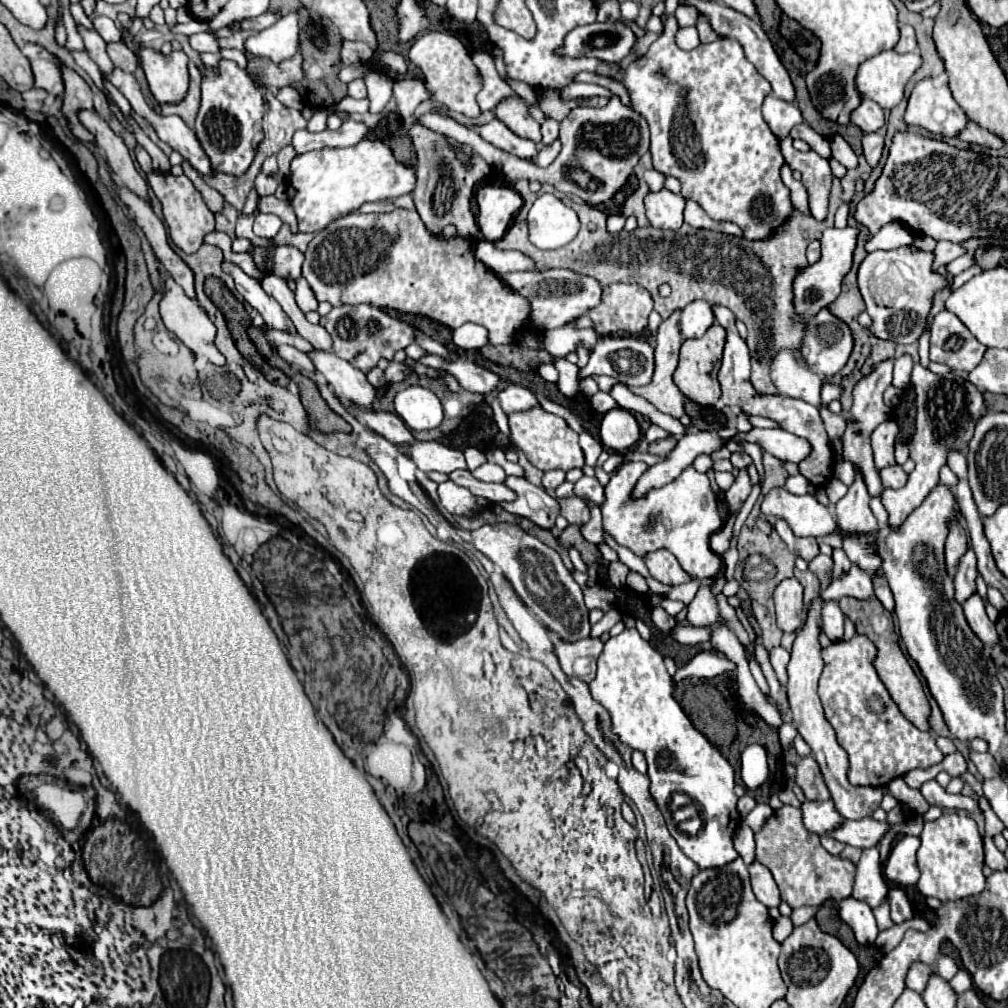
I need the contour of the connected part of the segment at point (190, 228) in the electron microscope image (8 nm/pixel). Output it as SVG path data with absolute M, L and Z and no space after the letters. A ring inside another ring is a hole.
M150 174L148 176L148 184L152 186L154 194L158 196L158 200L162 202L162 210L164 210L164 220L170 232L172 242L182 248L186 254L194 254L202 242L204 236L208 232L214 230L214 214L208 210L208 206L204 204L200 192L194 188L194 184L182 174L182 176L172 176L172 174Z

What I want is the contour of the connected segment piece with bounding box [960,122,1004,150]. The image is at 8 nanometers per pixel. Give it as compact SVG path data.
M968 122L966 130L960 134L960 140L970 142L970 144L980 144L980 146L986 146L986 148L992 148L992 150L1000 150L1004 146L1004 142L998 136L994 136L992 132L980 128L974 122Z

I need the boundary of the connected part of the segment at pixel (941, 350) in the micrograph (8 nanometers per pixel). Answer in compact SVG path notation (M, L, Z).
M948 310L936 314L930 330L930 360L950 366L952 370L970 372L974 370L986 346L980 344L972 332Z

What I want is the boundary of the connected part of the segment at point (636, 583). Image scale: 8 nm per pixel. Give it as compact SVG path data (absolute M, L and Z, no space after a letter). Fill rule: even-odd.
M630 572L630 574L628 574L628 586L630 586L632 590L640 592L640 594L650 592L650 588L648 588L648 584L646 584L646 578L640 576L638 572Z

